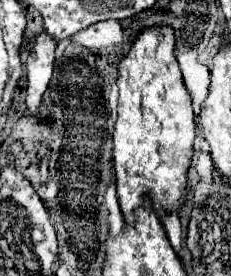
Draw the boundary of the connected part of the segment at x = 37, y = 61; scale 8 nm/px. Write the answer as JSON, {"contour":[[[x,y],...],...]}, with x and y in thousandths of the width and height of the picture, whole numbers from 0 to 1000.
{"contour":[[[182,116],[156,138],[156,159],[113,217],[113,254],[121,254],[121,333],[113,333],[113,384],[139,413],[156,413],[156,391],[173,377],[182,341],[208,319],[208,297],[225,283],[234,254],[234,181],[242,159],[216,145],[208,116]]]}

